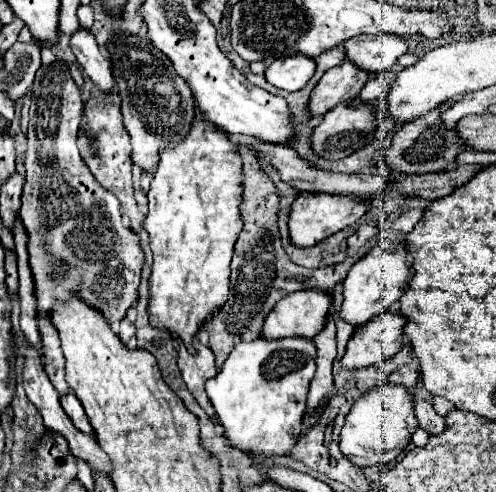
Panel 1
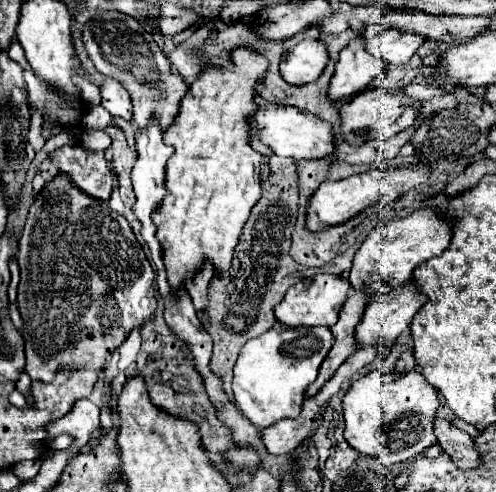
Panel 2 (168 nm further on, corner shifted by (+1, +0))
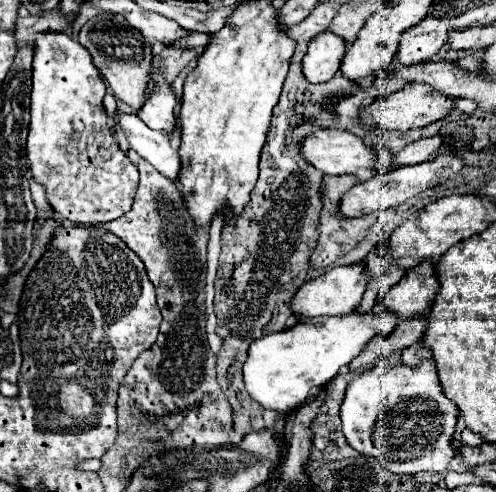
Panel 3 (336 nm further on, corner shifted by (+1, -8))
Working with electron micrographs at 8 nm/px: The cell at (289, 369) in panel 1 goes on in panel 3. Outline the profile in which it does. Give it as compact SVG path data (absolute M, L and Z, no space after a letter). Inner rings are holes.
M350 312L348 316L320 316L312 322L298 322L296 326L262 336L248 348L248 360L244 362L244 386L250 398L268 410L290 414L304 404L316 388L320 390L330 382L342 366L348 366L362 348L376 336L388 336L396 326L396 318L390 314L364 314Z

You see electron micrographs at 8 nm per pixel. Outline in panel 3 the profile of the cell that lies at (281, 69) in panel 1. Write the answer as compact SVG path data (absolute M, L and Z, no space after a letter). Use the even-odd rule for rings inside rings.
M330 32L318 34L308 44L308 52L302 60L302 74L312 84L328 82L338 72L344 52L346 44L342 38Z

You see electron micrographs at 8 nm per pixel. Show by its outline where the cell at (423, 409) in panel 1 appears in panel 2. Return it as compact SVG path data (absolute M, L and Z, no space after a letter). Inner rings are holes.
M434 420L434 434L438 438L438 444L444 448L444 452L452 458L458 470L472 470L480 464L480 454L476 452L472 436L458 430L448 420Z

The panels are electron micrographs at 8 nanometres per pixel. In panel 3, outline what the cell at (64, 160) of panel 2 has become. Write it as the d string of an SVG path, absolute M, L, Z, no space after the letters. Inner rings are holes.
M38 32L34 40L34 60L32 60L32 104L30 104L30 132L28 132L28 160L32 166L32 176L46 188L50 206L60 214L60 218L72 224L104 224L130 210L138 188L138 170L122 154L114 136L106 124L106 112L102 98L106 94L106 84L100 80L98 68L90 60L90 52L72 40L66 32Z

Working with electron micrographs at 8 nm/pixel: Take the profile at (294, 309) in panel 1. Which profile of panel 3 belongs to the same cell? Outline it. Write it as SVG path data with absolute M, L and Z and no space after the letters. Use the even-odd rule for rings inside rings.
M352 264L352 266L340 266L340 268L332 268L330 272L308 280L302 284L302 288L296 292L296 296L292 298L292 312L300 316L300 320L308 322L312 318L318 316L344 316L346 312L354 312L356 306L360 304L364 292L368 286L368 272L360 268L360 264Z

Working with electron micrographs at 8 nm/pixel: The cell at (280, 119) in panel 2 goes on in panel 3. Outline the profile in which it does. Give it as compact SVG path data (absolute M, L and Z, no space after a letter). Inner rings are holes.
M318 130L314 134L308 134L300 142L300 156L318 168L324 174L356 174L358 168L378 168L380 172L388 172L392 164L392 156L388 152L382 152L380 158L372 152L370 146L366 146L360 138L346 130Z

